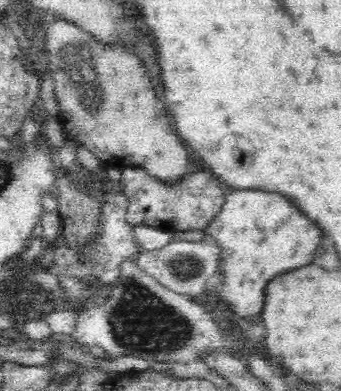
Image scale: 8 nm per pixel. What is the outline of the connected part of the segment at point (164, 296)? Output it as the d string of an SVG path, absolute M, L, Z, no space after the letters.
M137 258L121 265L118 279L104 304L91 310L79 309L76 328L70 335L76 342L100 346L113 357L134 356L156 363L191 364L216 350L232 354L244 350L242 339L226 334L212 317L214 313L206 311L188 296L161 286L153 276L138 267Z

